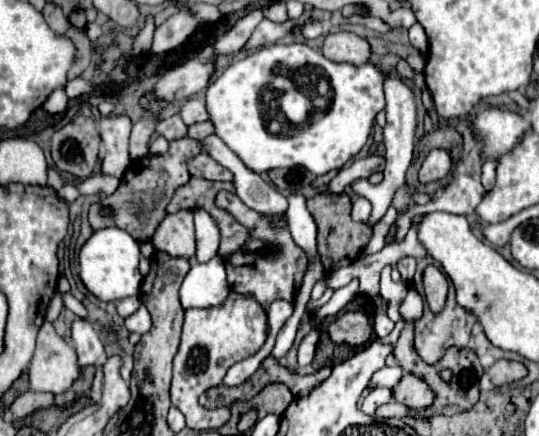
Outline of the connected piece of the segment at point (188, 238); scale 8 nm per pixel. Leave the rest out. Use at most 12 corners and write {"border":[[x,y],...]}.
{"border":[[193,212],[167,214],[153,246],[171,256],[195,256]]}

